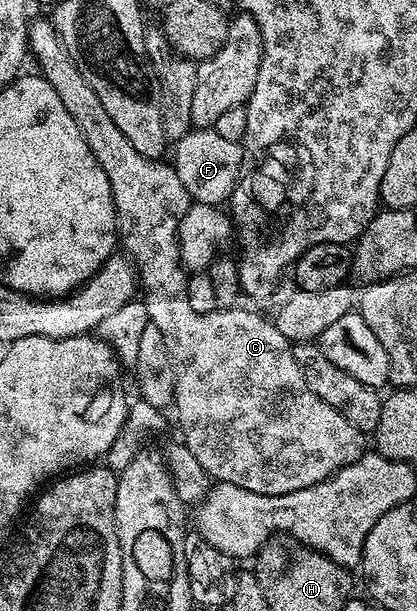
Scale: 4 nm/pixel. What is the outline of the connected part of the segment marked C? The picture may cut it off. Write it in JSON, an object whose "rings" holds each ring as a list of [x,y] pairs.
{"rings":[[[32,19],[28,23],[27,46],[30,59],[35,59],[39,67],[36,69],[46,78],[49,86],[57,90],[57,98],[61,98],[73,122],[77,122],[77,130],[81,130],[89,150],[93,150],[93,158],[97,158],[101,170],[105,170],[105,178],[109,178],[111,201],[115,204],[118,243],[137,273],[137,284],[148,321],[160,331],[165,350],[173,364],[173,412],[179,415],[180,426],[187,432],[195,432],[198,428],[216,428],[219,432],[227,432],[235,428],[239,435],[239,440],[186,441],[186,446],[207,471],[210,479],[221,484],[241,486],[241,490],[253,490],[253,494],[276,496],[313,486],[337,470],[357,462],[357,458],[365,451],[364,433],[356,430],[341,414],[337,414],[329,402],[321,402],[321,398],[309,390],[309,382],[305,382],[305,374],[301,374],[301,366],[297,366],[297,358],[293,358],[292,341],[287,340],[281,330],[277,330],[275,323],[270,319],[262,320],[255,312],[216,310],[209,314],[197,314],[197,310],[189,306],[187,276],[177,259],[179,217],[186,214],[189,197],[174,167],[170,163],[163,164],[162,159],[150,160],[133,150],[129,138],[125,138],[125,134],[113,126],[113,118],[109,118],[105,106],[101,106],[101,98],[93,94],[93,86],[81,78],[81,70],[77,70],[73,58],[69,58],[50,19]]]}

